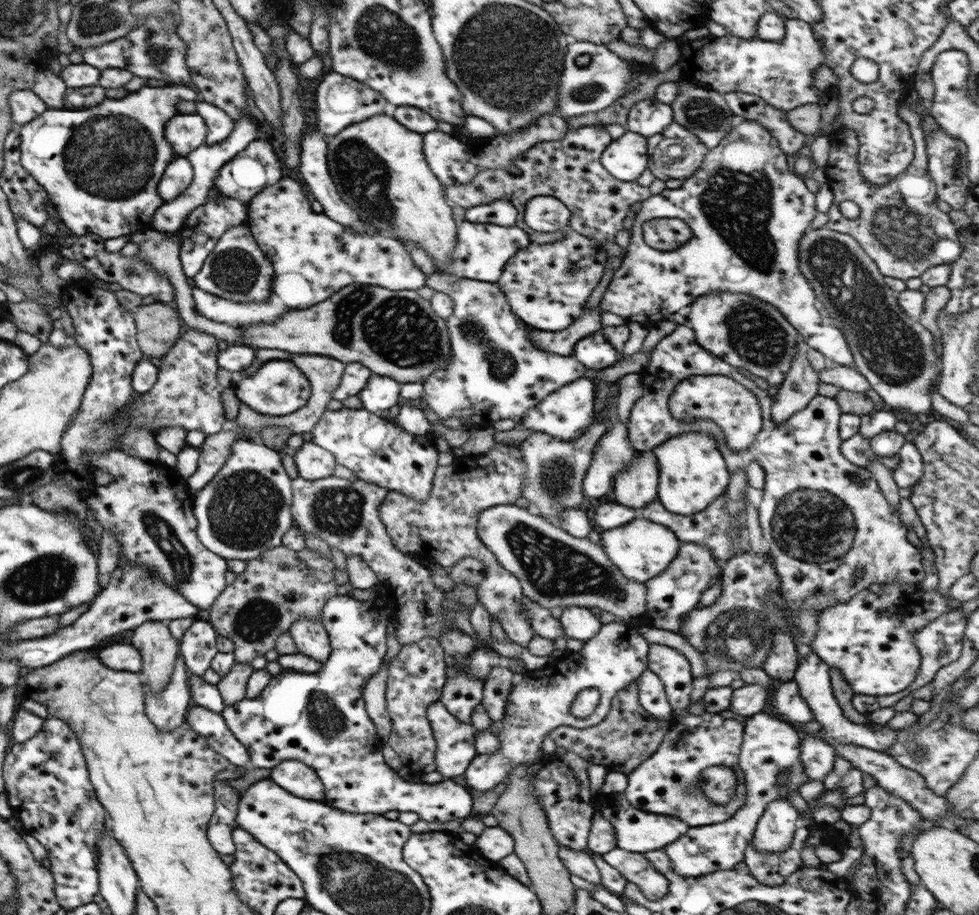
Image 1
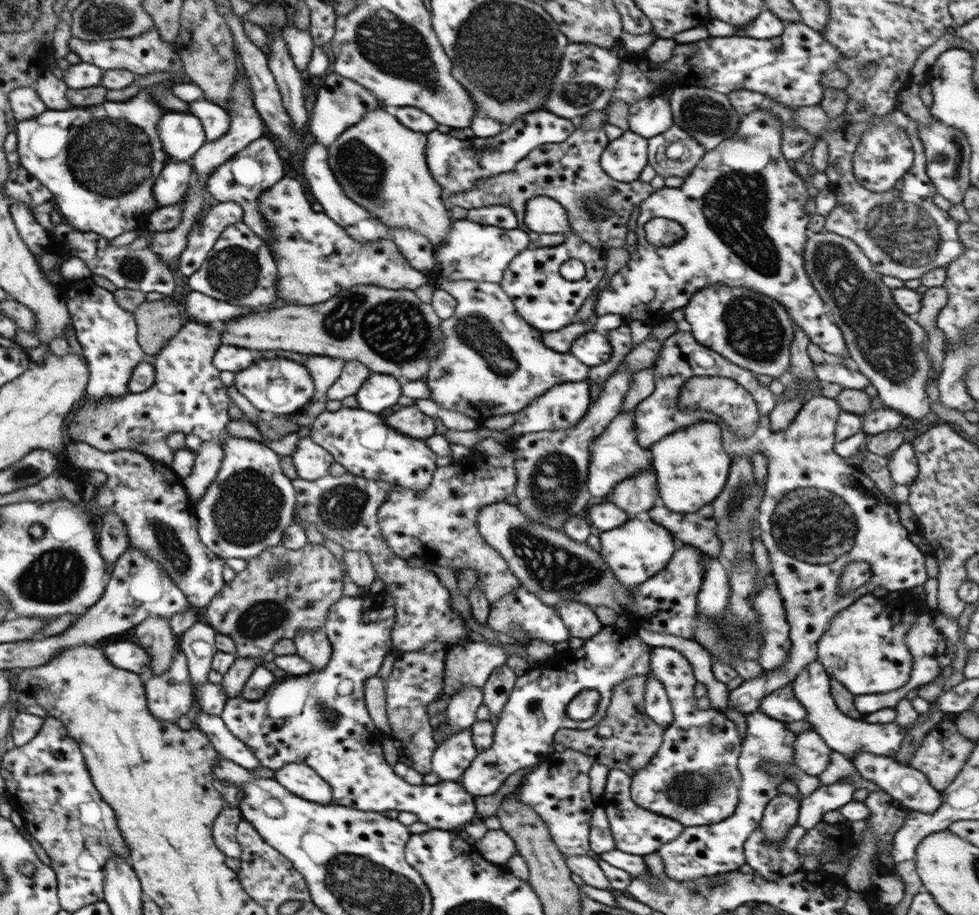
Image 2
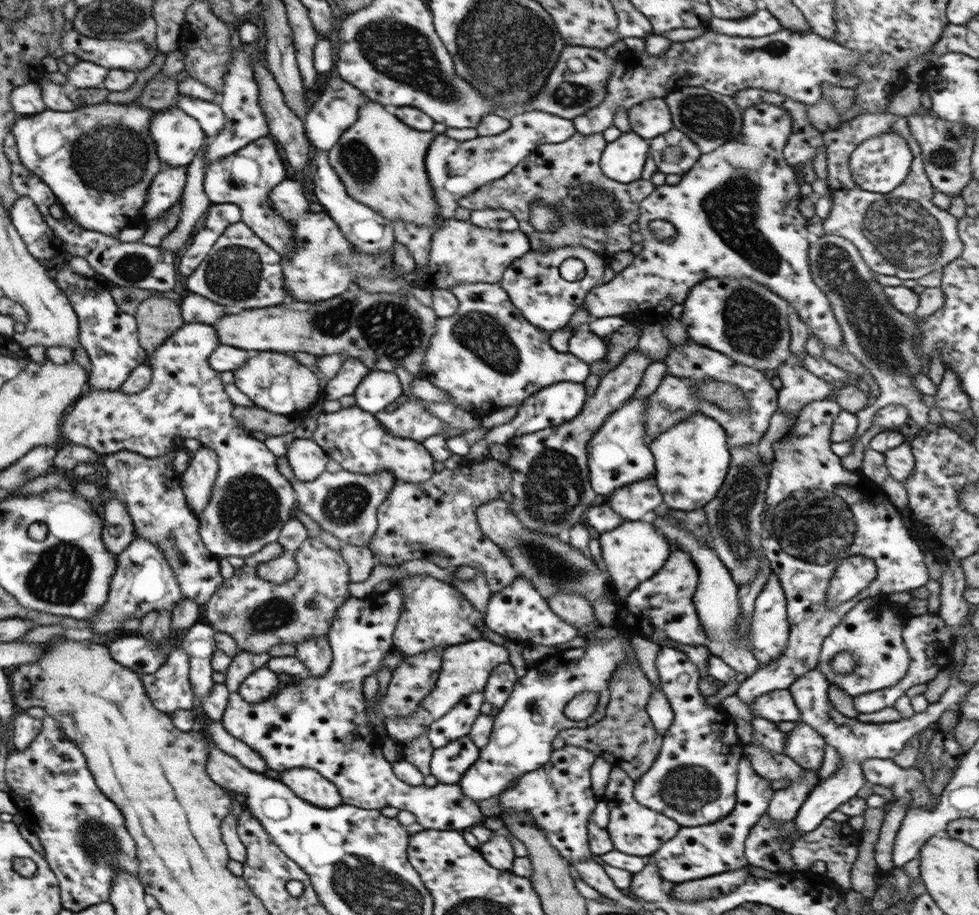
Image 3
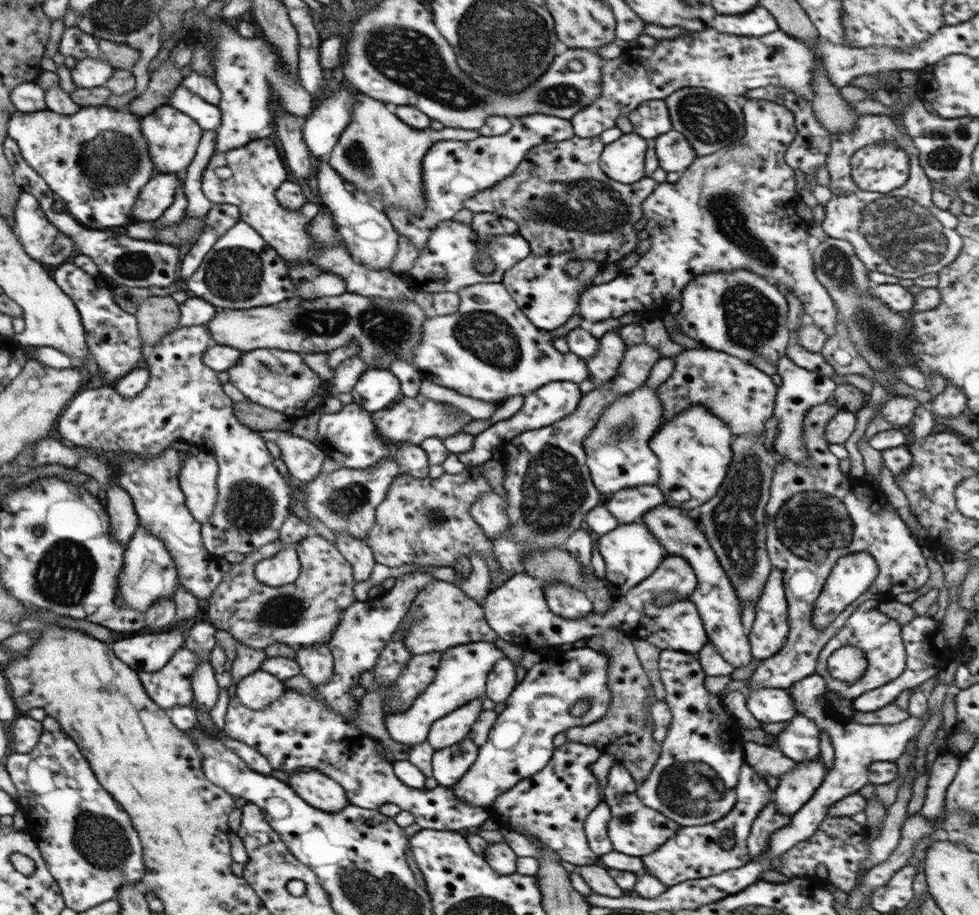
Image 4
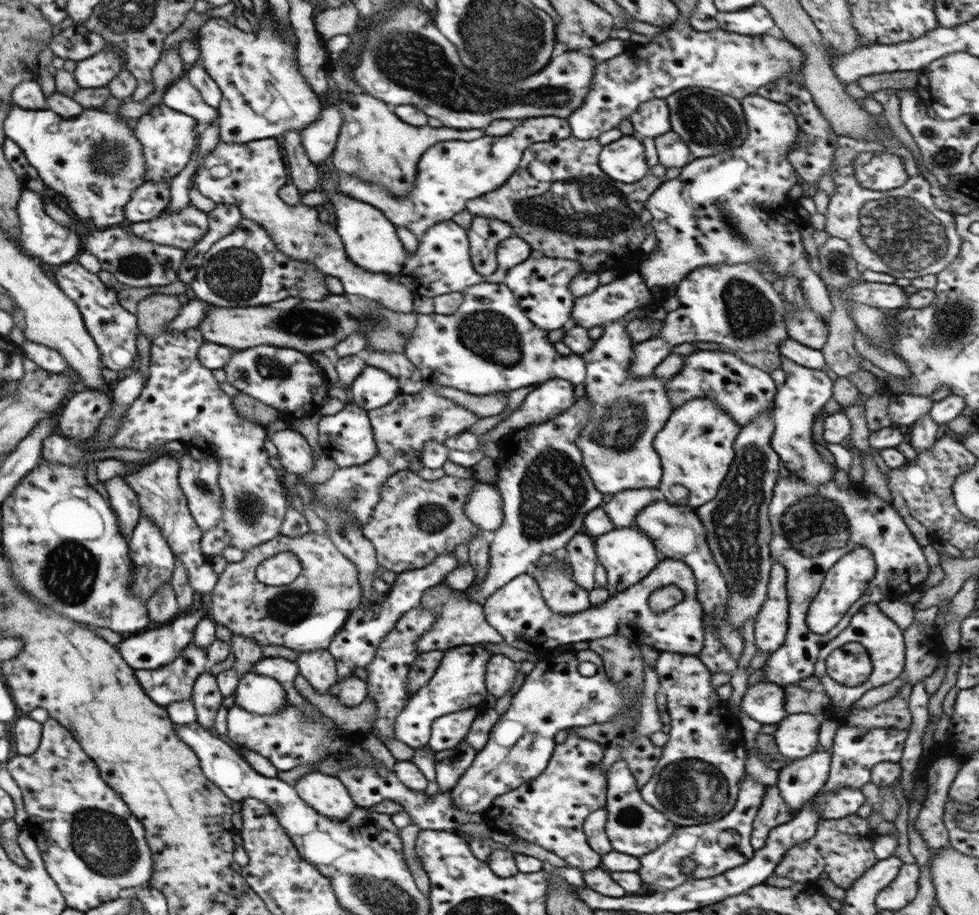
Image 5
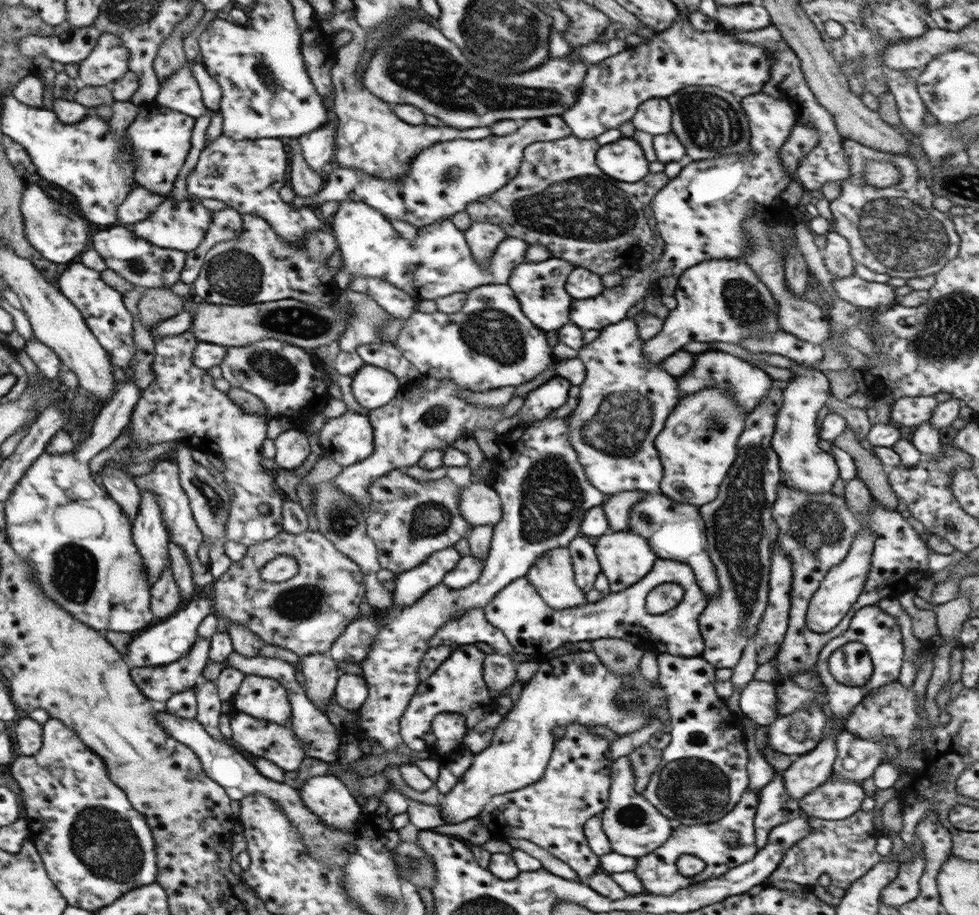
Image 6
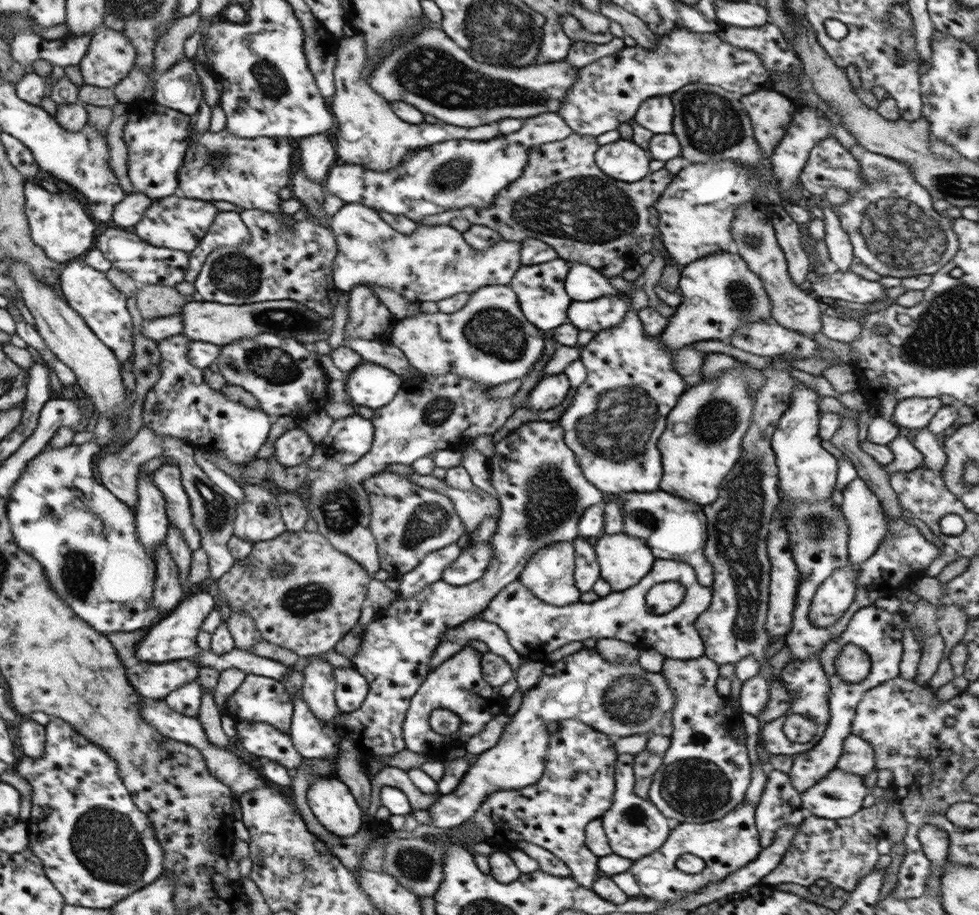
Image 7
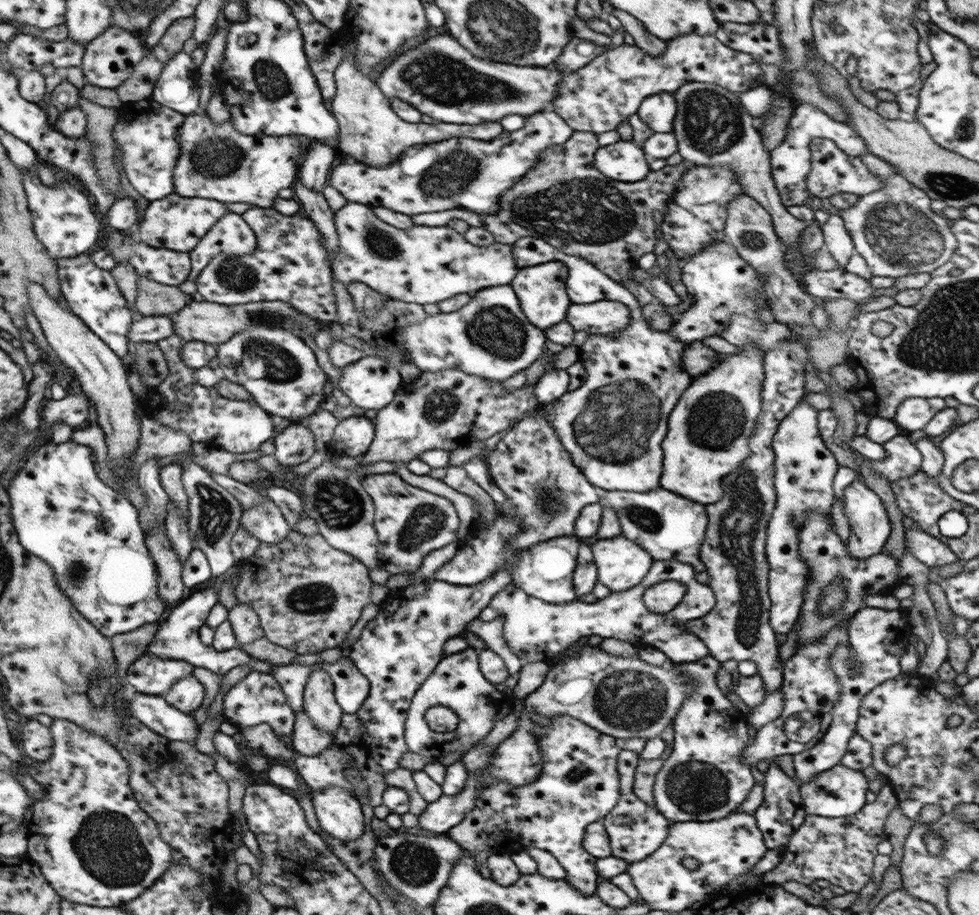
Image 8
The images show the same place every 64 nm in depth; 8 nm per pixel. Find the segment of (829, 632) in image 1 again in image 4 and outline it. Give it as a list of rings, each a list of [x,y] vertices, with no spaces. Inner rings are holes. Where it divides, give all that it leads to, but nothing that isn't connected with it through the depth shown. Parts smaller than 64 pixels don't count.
[[[875,599],[864,600],[861,604],[858,604],[845,619],[845,624],[835,631],[833,638],[827,640],[825,647],[819,651],[814,672],[823,678],[826,690],[834,692],[844,699],[853,700],[857,695],[895,680],[905,670],[906,665],[906,652],[901,639],[900,627],[899,623],[896,623],[886,614],[877,612]],[[843,646],[858,648],[866,660],[863,676],[850,683],[834,679],[826,667],[826,660],[829,655]]]

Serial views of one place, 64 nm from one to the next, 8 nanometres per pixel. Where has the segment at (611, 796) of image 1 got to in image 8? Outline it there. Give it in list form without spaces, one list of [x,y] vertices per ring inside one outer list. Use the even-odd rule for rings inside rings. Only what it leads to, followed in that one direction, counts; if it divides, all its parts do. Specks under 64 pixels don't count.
[[[620,749],[616,758],[619,792],[616,805],[601,819],[607,837],[609,837],[610,856],[623,859],[627,864],[639,862],[657,851],[665,841],[669,821],[655,808],[639,800],[632,791],[634,766],[639,756],[630,750]]]

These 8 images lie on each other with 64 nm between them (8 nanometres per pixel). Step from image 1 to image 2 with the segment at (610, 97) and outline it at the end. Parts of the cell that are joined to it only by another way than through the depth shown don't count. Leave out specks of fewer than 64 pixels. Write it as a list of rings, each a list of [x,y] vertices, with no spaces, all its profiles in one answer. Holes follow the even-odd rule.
[[[568,43],[560,58],[560,67],[553,77],[553,84],[544,108],[555,116],[575,120],[589,110],[601,110],[608,106],[613,89],[620,75],[620,58],[610,49],[594,44]]]

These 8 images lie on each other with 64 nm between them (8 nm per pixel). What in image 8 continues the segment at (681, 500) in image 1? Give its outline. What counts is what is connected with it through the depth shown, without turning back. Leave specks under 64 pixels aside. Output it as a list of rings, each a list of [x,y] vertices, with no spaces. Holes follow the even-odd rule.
[[[746,344],[740,348],[740,352],[723,356],[723,361],[709,372],[692,379],[690,386],[667,415],[667,430],[660,445],[662,454],[665,454],[665,466],[659,478],[661,488],[705,506],[721,500],[721,479],[734,471],[749,454],[747,440],[753,432],[757,413],[761,410],[761,386],[765,378],[763,355],[756,346]]]

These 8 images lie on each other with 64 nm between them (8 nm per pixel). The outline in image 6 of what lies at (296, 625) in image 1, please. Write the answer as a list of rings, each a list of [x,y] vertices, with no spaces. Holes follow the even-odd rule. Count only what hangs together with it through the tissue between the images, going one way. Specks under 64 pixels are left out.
[[[324,653],[298,657],[298,666],[304,678],[304,692],[317,710],[323,714],[324,706],[334,696],[339,669],[334,660]]]

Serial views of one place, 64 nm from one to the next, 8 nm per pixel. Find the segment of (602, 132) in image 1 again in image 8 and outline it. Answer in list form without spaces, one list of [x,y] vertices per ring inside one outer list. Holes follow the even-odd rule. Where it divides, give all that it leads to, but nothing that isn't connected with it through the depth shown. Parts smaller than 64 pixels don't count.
[[[572,131],[571,136],[562,142],[561,144],[552,144],[545,148],[544,151],[541,151],[539,154],[539,158],[537,158],[537,162],[529,168],[527,174],[521,177],[519,182],[516,182],[511,188],[504,190],[501,192],[498,198],[498,211],[495,214],[477,214],[465,209],[449,209],[446,212],[426,212],[425,214],[416,214],[414,217],[414,225],[417,227],[431,227],[431,226],[439,226],[441,224],[441,218],[445,216],[445,218],[457,218],[457,220],[463,220],[465,224],[468,224],[469,227],[479,227],[488,230],[491,235],[493,235],[493,240],[495,243],[499,244],[513,244],[518,238],[523,236],[530,236],[533,238],[539,238],[554,246],[559,252],[563,254],[567,254],[569,256],[578,256],[579,258],[584,258],[587,262],[590,262],[596,269],[600,269],[601,272],[605,273],[605,276],[611,278],[611,280],[625,281],[630,280],[629,271],[635,269],[637,266],[637,259],[645,253],[656,252],[658,250],[658,243],[655,234],[657,234],[657,223],[653,220],[653,210],[657,210],[662,215],[666,211],[666,200],[670,197],[670,194],[674,191],[674,186],[678,181],[678,178],[687,170],[688,167],[692,167],[693,164],[688,164],[688,162],[682,161],[677,166],[667,166],[665,165],[663,168],[660,168],[656,171],[649,171],[645,178],[641,180],[636,180],[632,183],[624,183],[619,182],[618,180],[611,180],[606,176],[603,176],[601,172],[599,172],[594,165],[594,152],[600,146],[597,144],[596,135],[592,132],[579,132]]]

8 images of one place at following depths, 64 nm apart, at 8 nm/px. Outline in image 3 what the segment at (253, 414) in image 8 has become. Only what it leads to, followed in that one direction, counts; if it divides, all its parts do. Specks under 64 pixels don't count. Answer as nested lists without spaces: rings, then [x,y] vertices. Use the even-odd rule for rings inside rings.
[[[185,323],[164,340],[160,347],[150,351],[147,366],[151,370],[151,381],[141,392],[123,394],[119,391],[89,391],[73,404],[69,416],[61,423],[61,434],[67,443],[77,444],[93,449],[100,455],[117,451],[136,452],[144,457],[164,456],[173,447],[173,438],[195,439],[200,446],[212,448],[217,455],[218,469],[211,498],[205,512],[198,514],[197,533],[203,546],[211,555],[219,559],[227,556],[245,558],[260,551],[266,544],[276,542],[279,531],[286,520],[293,515],[296,497],[292,486],[277,471],[275,456],[259,442],[238,429],[231,416],[232,400],[225,386],[221,383],[219,373],[209,368],[207,357],[218,345],[217,335],[212,325]]]

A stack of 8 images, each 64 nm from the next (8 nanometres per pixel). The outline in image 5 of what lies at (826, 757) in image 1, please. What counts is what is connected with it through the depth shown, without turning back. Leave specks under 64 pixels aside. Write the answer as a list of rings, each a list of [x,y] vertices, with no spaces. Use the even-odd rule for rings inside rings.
[[[799,712],[788,714],[775,724],[777,729],[771,735],[778,753],[791,759],[803,759],[816,752],[821,719],[820,715]]]

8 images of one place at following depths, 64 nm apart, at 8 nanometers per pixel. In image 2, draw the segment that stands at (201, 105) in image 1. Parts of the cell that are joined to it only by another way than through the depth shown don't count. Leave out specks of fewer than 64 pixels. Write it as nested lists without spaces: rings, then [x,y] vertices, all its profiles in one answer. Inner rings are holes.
[[[203,98],[198,100],[191,100],[186,102],[188,104],[188,109],[185,112],[191,113],[193,116],[196,116],[201,120],[201,124],[204,127],[204,136],[208,141],[217,140],[221,138],[227,132],[230,123],[230,116],[225,109],[222,109],[220,106],[213,104]]]

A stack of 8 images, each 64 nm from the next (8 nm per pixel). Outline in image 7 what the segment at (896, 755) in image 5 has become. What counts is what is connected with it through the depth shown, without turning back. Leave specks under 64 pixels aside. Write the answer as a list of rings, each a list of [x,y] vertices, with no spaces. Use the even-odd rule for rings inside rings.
[[[849,733],[843,739],[836,768],[864,778],[868,772],[875,769],[872,746],[862,738]]]

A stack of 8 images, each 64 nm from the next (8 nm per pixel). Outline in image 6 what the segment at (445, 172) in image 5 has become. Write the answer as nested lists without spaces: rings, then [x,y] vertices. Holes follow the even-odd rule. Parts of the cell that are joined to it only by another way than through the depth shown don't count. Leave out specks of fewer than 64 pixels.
[[[542,116],[521,120],[513,134],[487,136],[483,140],[449,140],[433,144],[409,163],[409,174],[401,180],[377,180],[357,169],[335,167],[327,175],[321,190],[311,198],[295,195],[291,207],[308,211],[327,202],[357,201],[367,204],[388,220],[402,220],[417,229],[450,218],[465,205],[486,199],[516,175],[524,148],[534,142],[554,141],[570,135],[570,128],[560,116]]]

